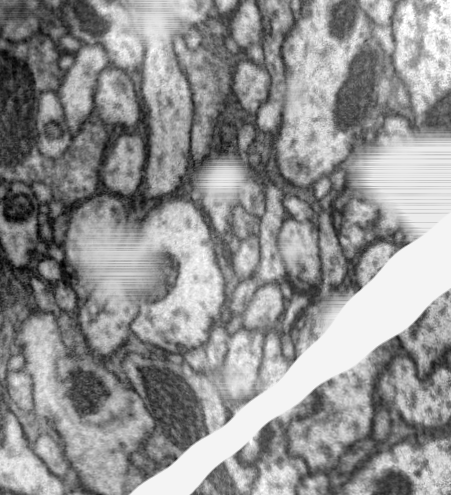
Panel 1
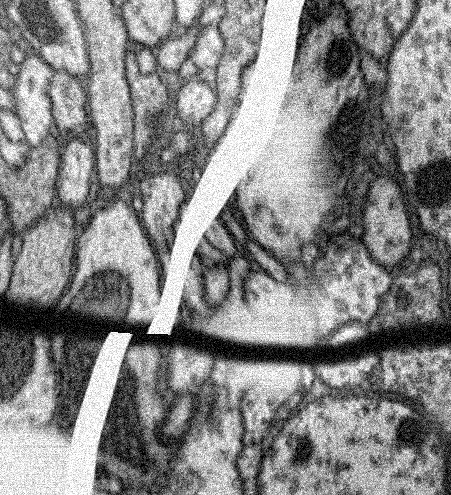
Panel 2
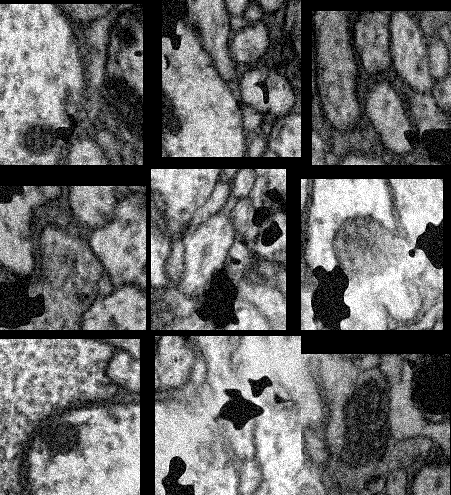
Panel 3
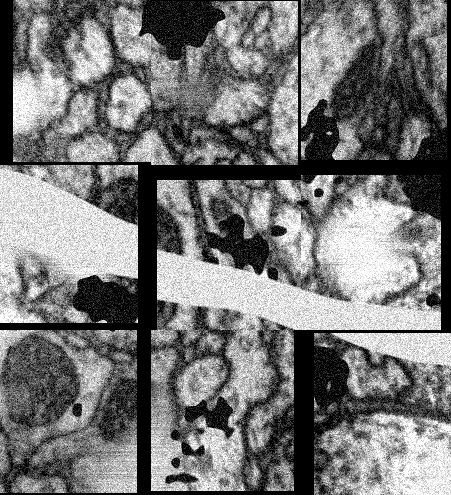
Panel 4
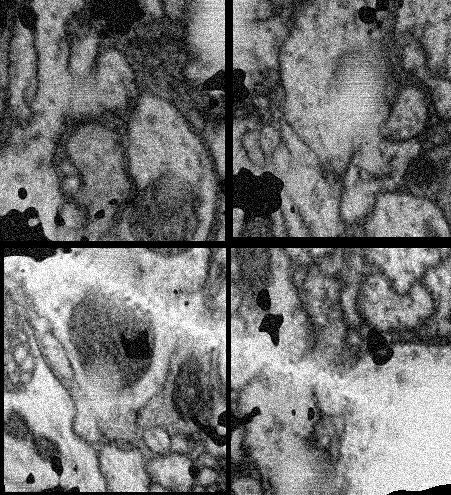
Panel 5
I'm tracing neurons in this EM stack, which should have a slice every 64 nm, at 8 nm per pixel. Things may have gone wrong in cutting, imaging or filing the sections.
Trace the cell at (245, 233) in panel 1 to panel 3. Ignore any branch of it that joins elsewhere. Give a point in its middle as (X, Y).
(257, 194)

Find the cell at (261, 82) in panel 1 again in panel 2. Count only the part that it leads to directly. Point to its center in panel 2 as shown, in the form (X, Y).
(197, 101)

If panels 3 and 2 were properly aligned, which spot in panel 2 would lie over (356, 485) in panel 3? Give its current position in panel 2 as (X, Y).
(121, 478)

